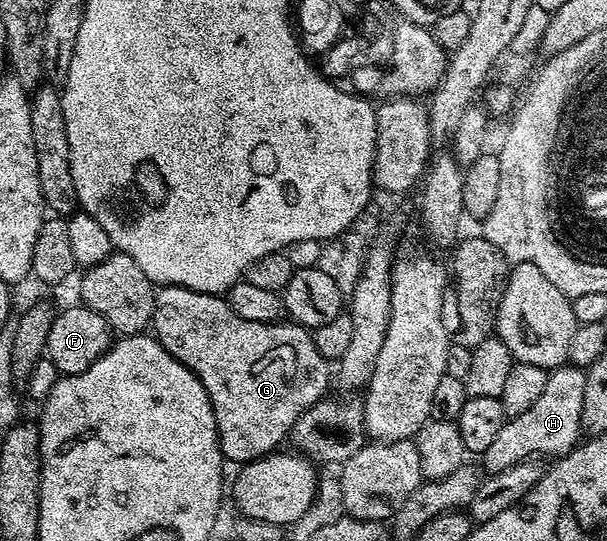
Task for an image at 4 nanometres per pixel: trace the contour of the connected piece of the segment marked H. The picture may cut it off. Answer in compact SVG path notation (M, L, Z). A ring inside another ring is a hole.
M563 364L553 369L546 379L546 391L522 415L514 415L505 421L501 433L486 447L482 455L483 468L489 474L502 473L527 457L559 459L582 441L582 395L586 391L586 372L576 366Z

